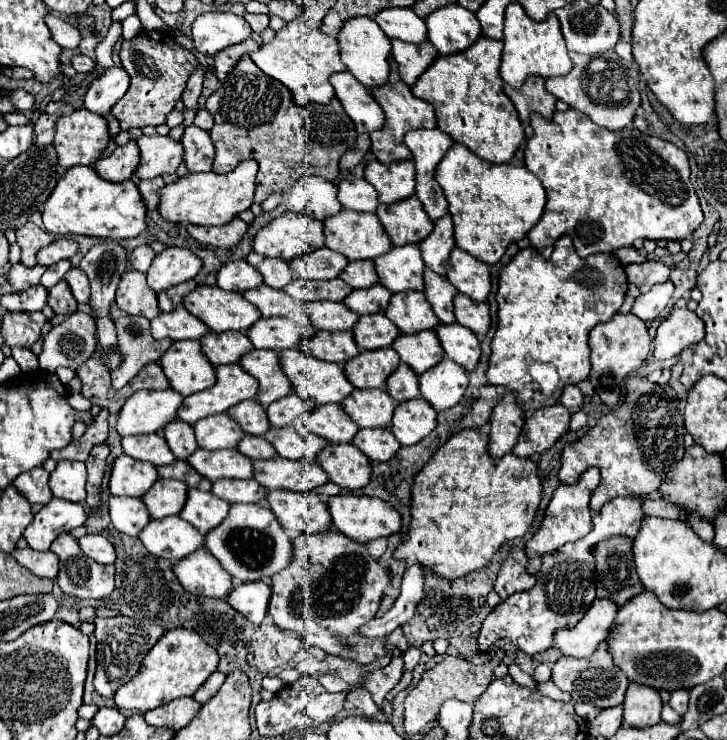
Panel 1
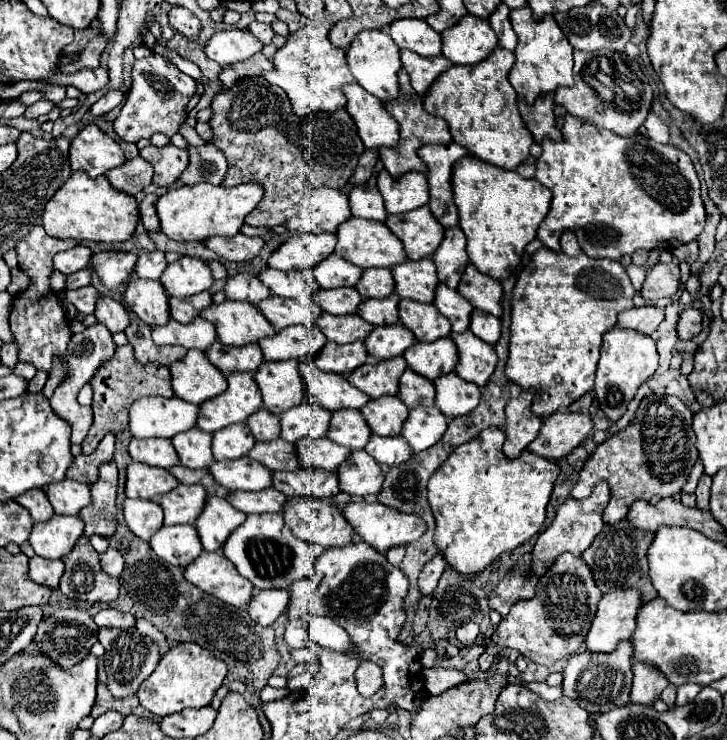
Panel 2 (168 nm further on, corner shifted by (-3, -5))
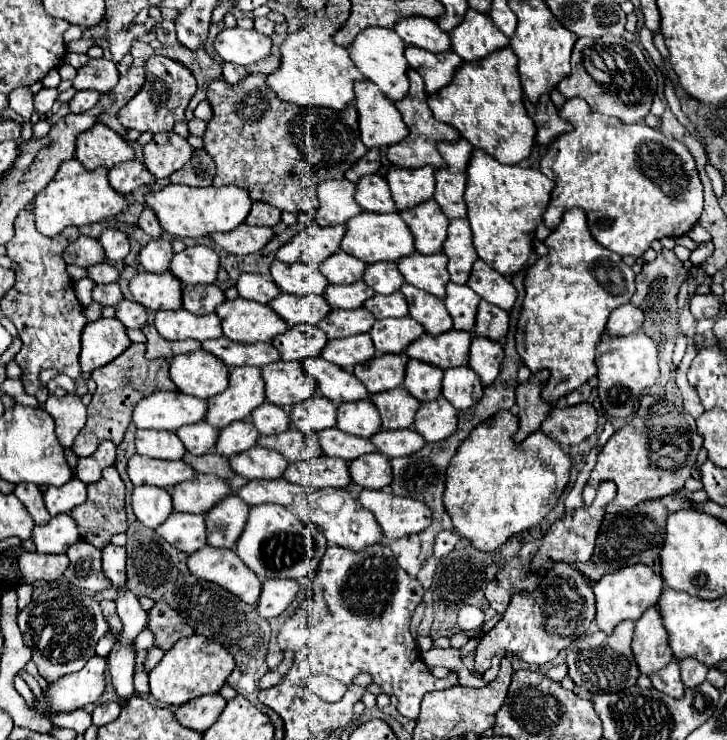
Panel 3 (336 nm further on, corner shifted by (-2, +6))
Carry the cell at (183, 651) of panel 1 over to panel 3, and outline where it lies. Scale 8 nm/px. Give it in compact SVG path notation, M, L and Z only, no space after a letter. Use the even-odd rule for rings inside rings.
M200 634L178 640L164 658L150 670L150 694L166 706L180 706L192 698L214 694L234 670L234 658L222 644Z

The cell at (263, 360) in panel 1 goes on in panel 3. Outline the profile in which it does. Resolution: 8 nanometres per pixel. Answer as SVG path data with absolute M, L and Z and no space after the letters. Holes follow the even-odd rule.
M272 362L260 368L266 382L266 398L276 406L290 408L314 396L316 380L304 372L300 362Z

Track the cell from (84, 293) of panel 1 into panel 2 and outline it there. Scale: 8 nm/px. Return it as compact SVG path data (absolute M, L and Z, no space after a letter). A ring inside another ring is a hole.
M103 297L97 301L97 321L103 323L111 333L119 333L125 331L125 327L129 327L131 319L129 319L129 311L125 309L123 303L113 301L109 297Z

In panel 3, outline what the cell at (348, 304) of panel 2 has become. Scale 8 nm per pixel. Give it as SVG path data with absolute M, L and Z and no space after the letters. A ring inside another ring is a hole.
M362 280L348 284L348 286L336 286L336 284L328 284L324 290L324 298L328 300L328 304L332 308L360 308L368 298L372 298L374 292L372 288L368 288Z

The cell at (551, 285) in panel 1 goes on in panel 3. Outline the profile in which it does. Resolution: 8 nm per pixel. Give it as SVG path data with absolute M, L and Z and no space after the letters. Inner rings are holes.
M568 210L544 244L548 254L538 258L524 278L526 296L518 318L516 348L532 374L538 370L550 372L541 395L554 404L596 374L596 342L606 328L610 312L630 302L634 272L618 254L592 240L580 210Z

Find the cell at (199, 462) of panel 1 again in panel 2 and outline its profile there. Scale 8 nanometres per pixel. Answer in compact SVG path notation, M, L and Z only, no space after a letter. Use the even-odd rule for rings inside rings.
M241 457L235 461L215 461L209 471L215 481L229 491L261 491L273 485L271 469L255 463L251 457Z

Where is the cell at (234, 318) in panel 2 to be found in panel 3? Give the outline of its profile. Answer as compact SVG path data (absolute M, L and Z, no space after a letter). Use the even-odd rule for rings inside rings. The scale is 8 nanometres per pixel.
M246 298L222 302L216 308L216 314L222 322L224 336L242 344L270 342L288 328L288 324L280 320L270 306Z

